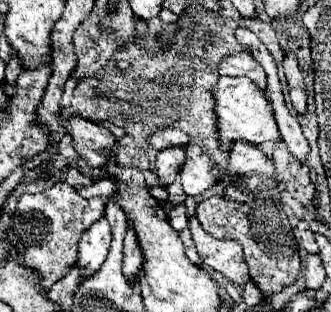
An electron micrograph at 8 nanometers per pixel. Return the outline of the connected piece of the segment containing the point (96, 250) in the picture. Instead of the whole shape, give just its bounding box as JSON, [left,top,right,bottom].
[78,217,112,277]

